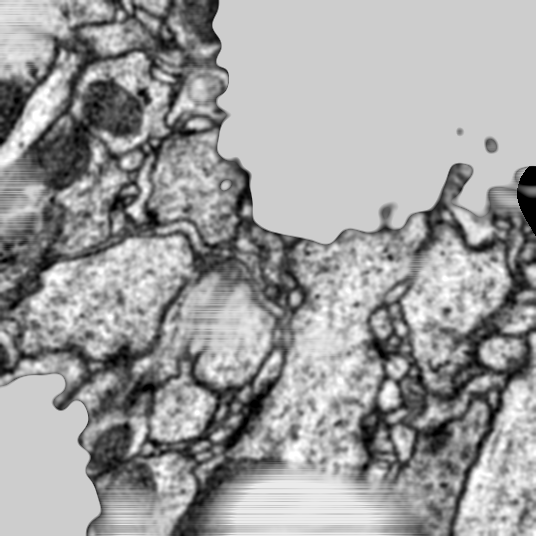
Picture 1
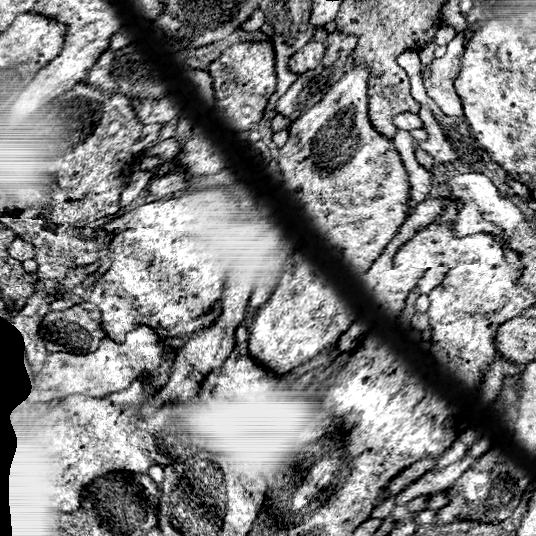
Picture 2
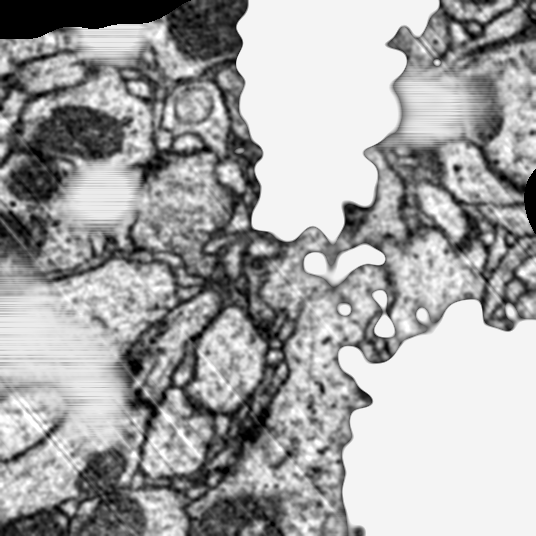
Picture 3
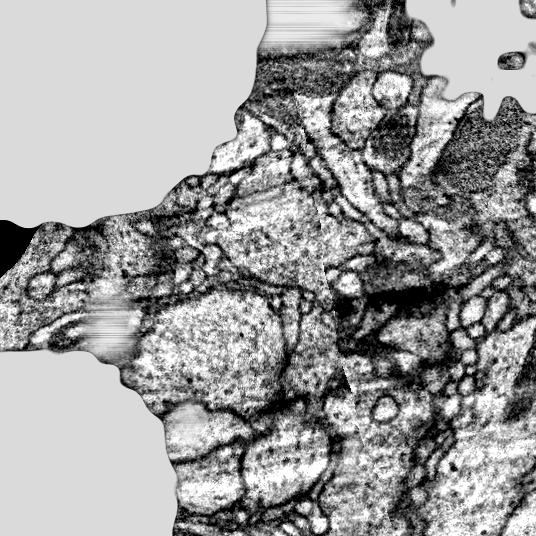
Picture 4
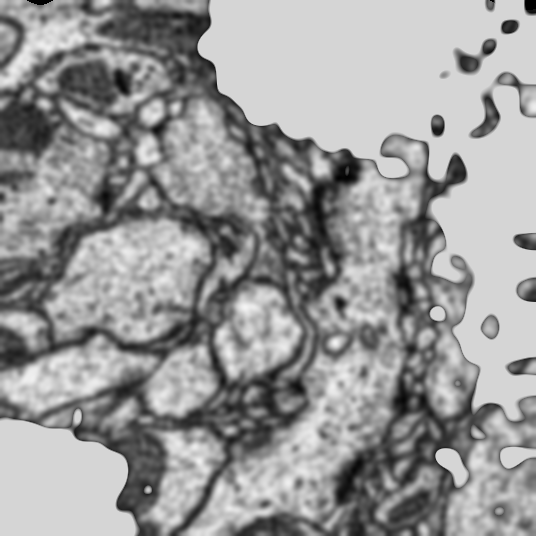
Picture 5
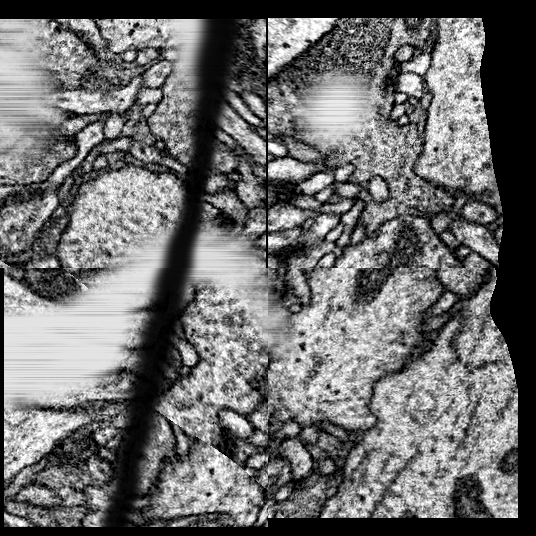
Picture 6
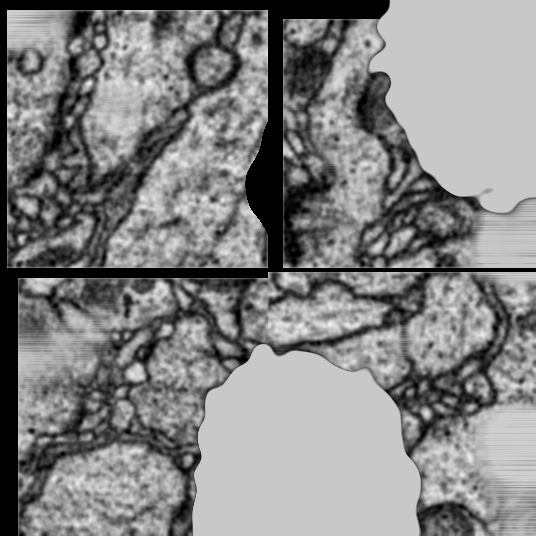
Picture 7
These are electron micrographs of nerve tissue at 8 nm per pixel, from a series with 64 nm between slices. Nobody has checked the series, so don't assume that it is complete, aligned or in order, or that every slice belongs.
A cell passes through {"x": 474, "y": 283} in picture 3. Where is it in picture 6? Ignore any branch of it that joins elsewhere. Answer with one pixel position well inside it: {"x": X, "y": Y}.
{"x": 358, "y": 333}

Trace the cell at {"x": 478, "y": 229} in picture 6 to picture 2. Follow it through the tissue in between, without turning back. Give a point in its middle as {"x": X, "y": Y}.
{"x": 488, "y": 213}

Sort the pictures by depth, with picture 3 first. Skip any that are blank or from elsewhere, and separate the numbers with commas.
3, 1, 2, 5, 7, 4, 6

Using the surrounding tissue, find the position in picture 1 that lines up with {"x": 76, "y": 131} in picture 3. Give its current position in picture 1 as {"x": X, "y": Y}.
{"x": 106, "y": 108}

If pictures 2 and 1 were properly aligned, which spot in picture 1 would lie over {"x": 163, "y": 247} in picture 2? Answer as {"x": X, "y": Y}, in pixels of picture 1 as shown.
{"x": 105, "y": 279}

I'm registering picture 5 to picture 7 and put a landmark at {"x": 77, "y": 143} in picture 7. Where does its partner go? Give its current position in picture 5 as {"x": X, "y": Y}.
{"x": 421, "y": 408}

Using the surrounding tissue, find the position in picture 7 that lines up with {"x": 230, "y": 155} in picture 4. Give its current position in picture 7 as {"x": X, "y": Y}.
{"x": 149, "y": 313}

